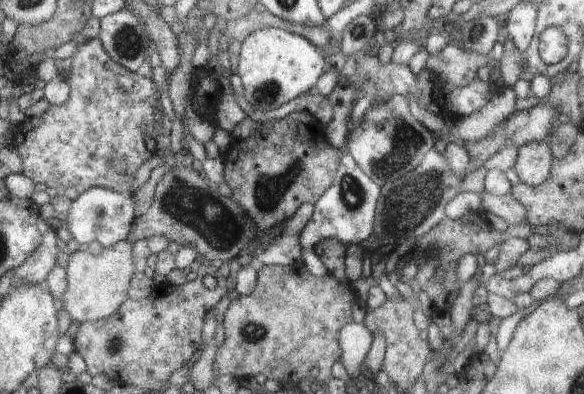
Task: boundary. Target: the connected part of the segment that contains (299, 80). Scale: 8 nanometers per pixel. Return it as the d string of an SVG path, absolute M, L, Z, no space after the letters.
M261 27L245 38L234 72L241 77L245 92L241 95L260 111L273 110L287 100L307 92L323 74L323 58L300 35L274 27Z

